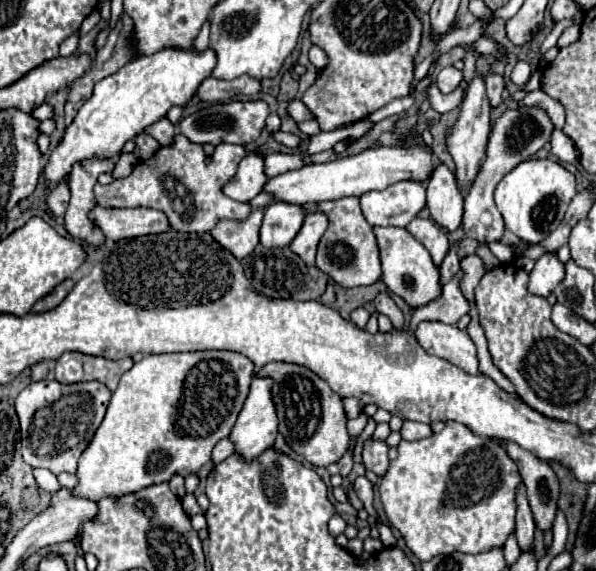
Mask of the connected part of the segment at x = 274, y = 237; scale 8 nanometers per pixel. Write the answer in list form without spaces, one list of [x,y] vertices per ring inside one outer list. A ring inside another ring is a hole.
[[[271,202],[265,208],[265,216],[263,216],[261,244],[267,248],[289,246],[291,240],[297,236],[303,220],[305,220],[305,212],[301,206],[287,202]]]

